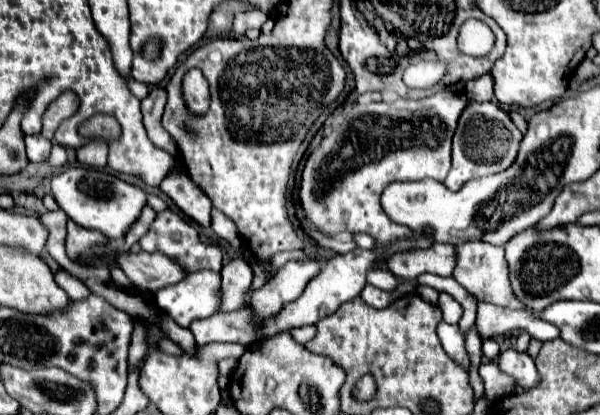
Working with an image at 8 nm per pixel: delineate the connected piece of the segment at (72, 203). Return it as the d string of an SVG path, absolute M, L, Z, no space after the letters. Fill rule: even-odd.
M68 169L60 175L56 175L52 179L52 195L56 199L56 203L60 205L62 211L66 211L66 215L78 223L80 227L86 229L94 229L100 231L102 235L106 235L110 241L122 241L126 231L134 225L134 221L138 221L148 193L132 183L126 183L106 171L94 171L94 169Z

